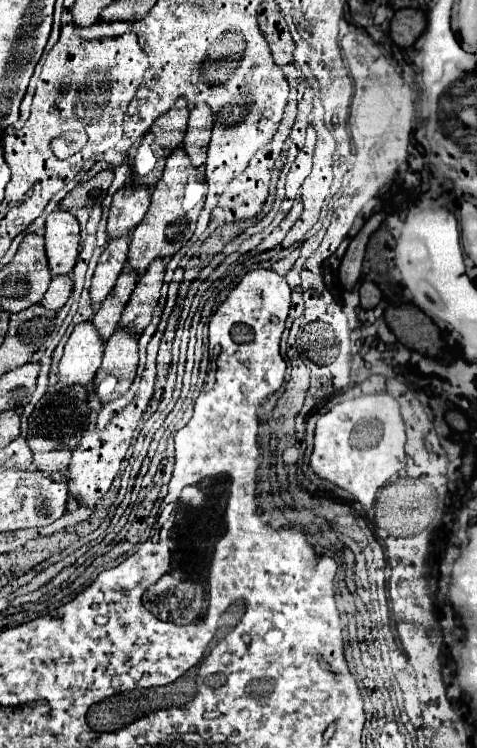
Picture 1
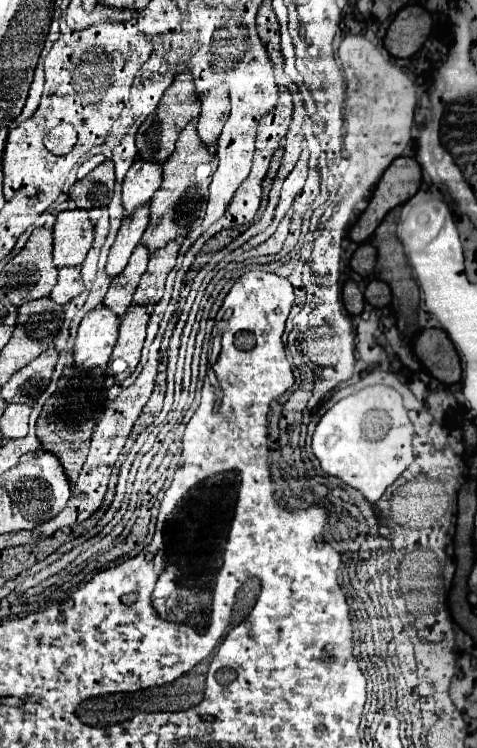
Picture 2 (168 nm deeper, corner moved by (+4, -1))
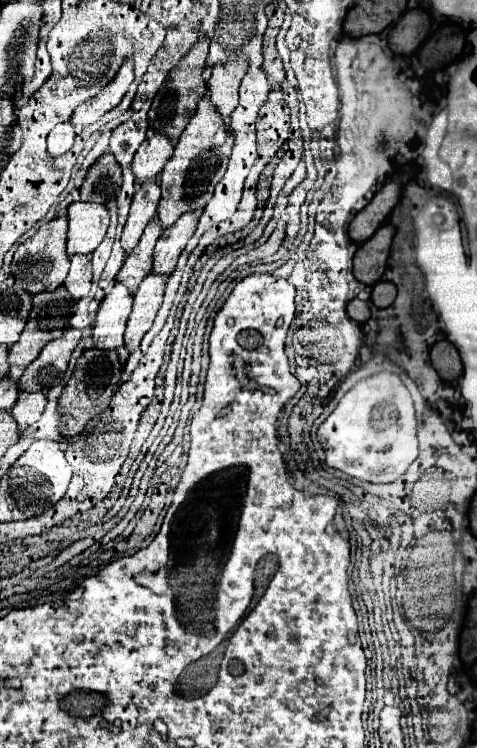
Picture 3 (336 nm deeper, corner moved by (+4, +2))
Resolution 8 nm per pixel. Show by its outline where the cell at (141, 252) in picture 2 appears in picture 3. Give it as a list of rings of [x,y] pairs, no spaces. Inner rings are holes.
[[[152,219],[148,223],[140,243],[132,249],[132,253],[126,257],[122,269],[118,271],[116,283],[122,283],[124,287],[128,287],[130,293],[134,293],[138,289],[138,285],[142,283],[142,277],[146,277],[146,273],[150,273],[154,245],[160,235],[162,235],[162,227],[158,225],[156,219]]]

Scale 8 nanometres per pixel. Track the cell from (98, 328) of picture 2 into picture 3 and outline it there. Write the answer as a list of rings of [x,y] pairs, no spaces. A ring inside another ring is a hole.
[[[114,285],[110,295],[106,295],[96,313],[96,323],[92,327],[94,347],[100,351],[116,351],[124,343],[126,319],[132,309],[132,293],[124,285]]]

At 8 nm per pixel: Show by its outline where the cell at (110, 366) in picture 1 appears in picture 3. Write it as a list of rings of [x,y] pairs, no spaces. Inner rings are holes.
[[[150,273],[134,293],[134,305],[124,333],[124,349],[128,353],[134,353],[140,347],[144,333],[152,327],[156,311],[162,305],[164,287],[166,287],[166,281]]]

